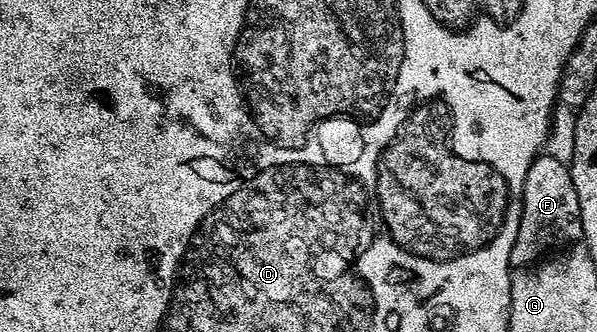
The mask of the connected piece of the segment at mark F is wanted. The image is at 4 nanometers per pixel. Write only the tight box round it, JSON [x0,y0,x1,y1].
[510,155,581,267]

